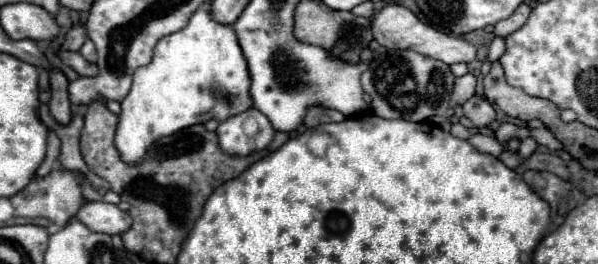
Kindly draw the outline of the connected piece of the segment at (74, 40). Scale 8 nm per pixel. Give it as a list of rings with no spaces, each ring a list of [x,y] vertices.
[[[73,27],[73,29],[67,33],[61,49],[63,49],[63,51],[79,51],[81,45],[83,45],[83,41],[85,41],[85,37],[87,37],[87,35],[85,35],[85,27]]]

